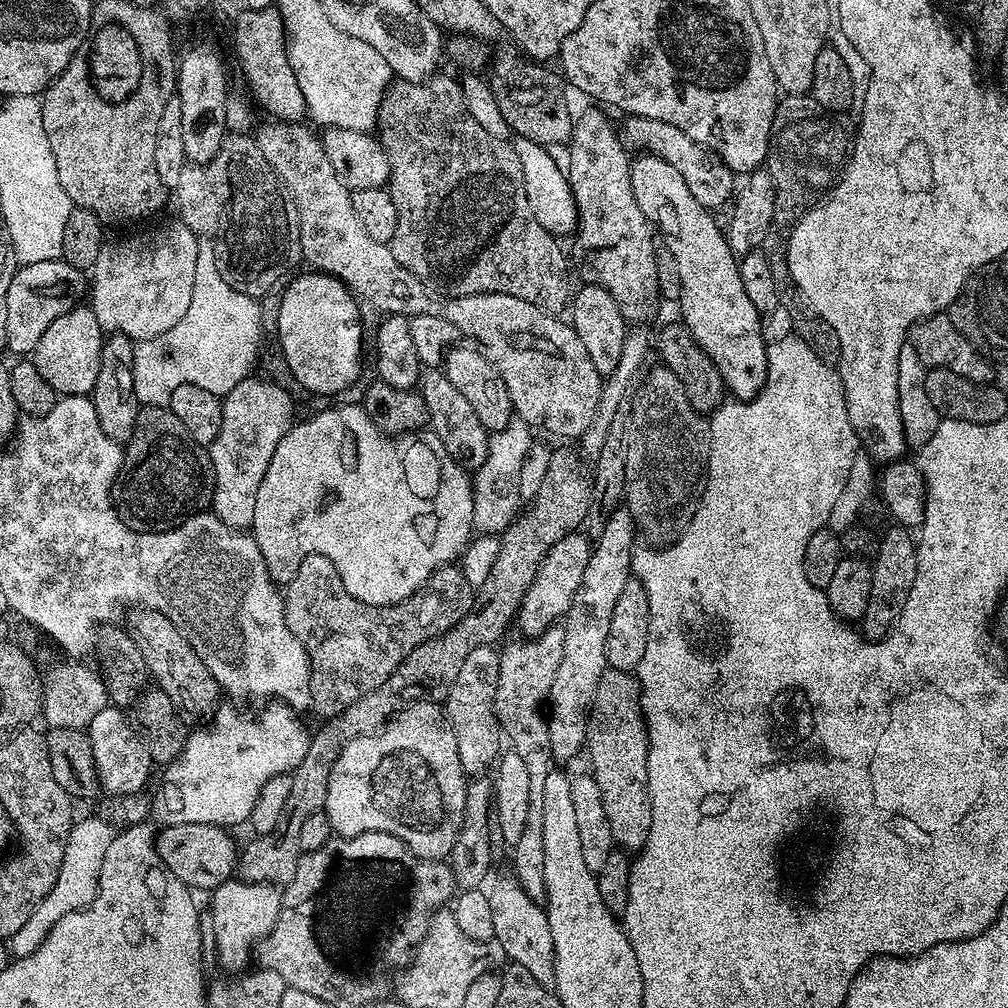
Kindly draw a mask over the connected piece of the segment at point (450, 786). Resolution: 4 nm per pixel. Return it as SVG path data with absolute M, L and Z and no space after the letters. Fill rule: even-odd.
M420 700L409 708L403 708L401 712L396 713L383 728L367 736L354 738L340 751L338 760L334 762L334 768L330 770L330 782L326 786L326 802L322 810L330 818L330 826L337 837L380 832L383 836L393 836L401 840L420 860L444 862L451 857L452 847L458 838L458 830L462 827L462 810L466 810L466 786L468 781L469 777L462 770L462 762L458 758L458 746L454 742L454 734L452 729L448 727L441 705L431 700Z

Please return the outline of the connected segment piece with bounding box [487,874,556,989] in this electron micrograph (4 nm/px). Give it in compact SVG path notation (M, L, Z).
M505 874L487 889L490 911L494 921L494 939L499 942L505 957L511 963L522 966L538 978L543 988L551 989L554 978L554 940L550 938L548 913L522 890L522 886L511 875Z

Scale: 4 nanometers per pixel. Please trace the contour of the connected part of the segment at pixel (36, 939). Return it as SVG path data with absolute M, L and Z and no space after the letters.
M88 816L85 820L77 819L73 823L62 854L58 882L54 882L50 894L46 894L42 902L34 906L30 918L26 918L26 922L22 922L22 926L18 926L11 933L13 936L10 952L13 957L19 958L34 954L38 946L42 946L46 934L50 934L50 930L67 912L85 908L95 898L96 893L100 891L102 862L106 858L106 850L110 846L113 835L114 828L96 816Z

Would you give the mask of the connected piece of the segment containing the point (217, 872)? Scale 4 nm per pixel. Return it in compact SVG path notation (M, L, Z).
M190 822L161 827L156 834L158 858L162 858L162 862L170 870L170 874L174 874L174 878L178 878L193 890L211 890L222 886L222 882L233 879L234 869L238 864L238 844L220 828L223 827L212 822Z

